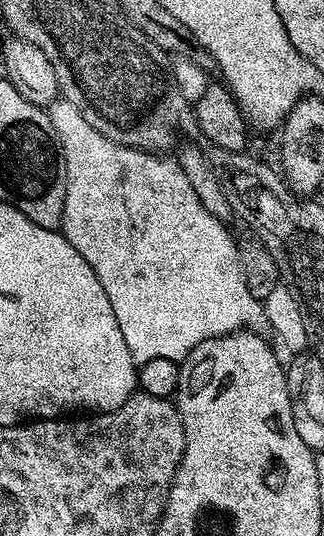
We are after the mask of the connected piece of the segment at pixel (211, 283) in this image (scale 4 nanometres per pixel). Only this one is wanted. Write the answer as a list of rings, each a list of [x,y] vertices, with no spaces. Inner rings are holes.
[[[56,99],[48,106],[47,111],[59,137],[59,148],[63,152],[65,168],[65,208],[61,233],[69,240],[69,244],[73,244],[73,248],[77,248],[77,252],[81,252],[81,256],[85,256],[85,264],[89,264],[89,268],[97,272],[97,280],[101,280],[101,288],[105,288],[109,304],[113,304],[113,316],[117,316],[117,324],[121,324],[121,336],[125,336],[125,344],[129,344],[129,352],[136,364],[158,358],[179,362],[186,358],[189,352],[193,352],[197,344],[205,340],[220,338],[223,334],[233,334],[242,329],[259,332],[268,325],[264,303],[255,298],[245,284],[236,239],[231,239],[230,232],[219,223],[222,221],[216,215],[210,214],[205,204],[201,204],[197,192],[193,192],[193,184],[189,184],[189,176],[185,176],[174,157],[164,156],[159,152],[138,150],[132,146],[122,146],[120,142],[109,140],[109,136],[101,136],[101,132],[97,132],[97,128],[93,128],[93,124],[85,120],[77,106],[67,99]]]

